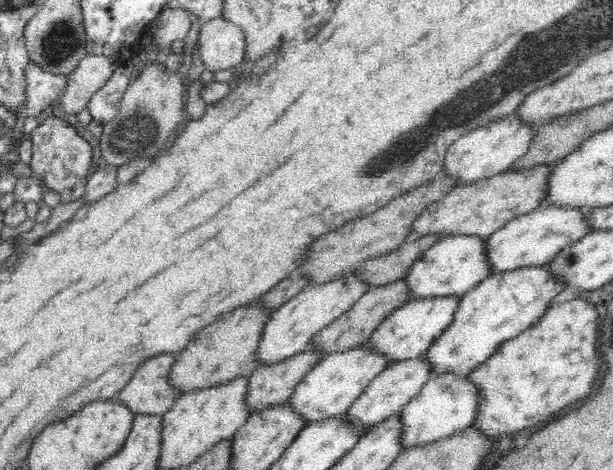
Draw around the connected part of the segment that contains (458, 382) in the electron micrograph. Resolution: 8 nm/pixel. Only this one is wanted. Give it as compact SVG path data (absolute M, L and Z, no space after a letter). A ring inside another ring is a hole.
M431 376L399 412L400 452L406 448L423 447L466 430L477 411L477 392L464 376Z

